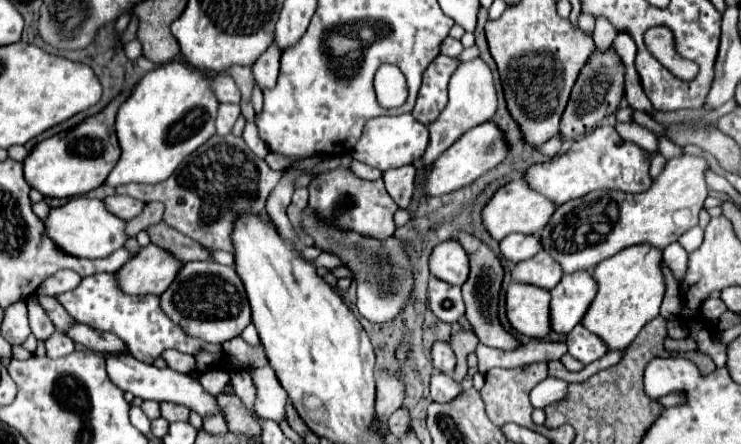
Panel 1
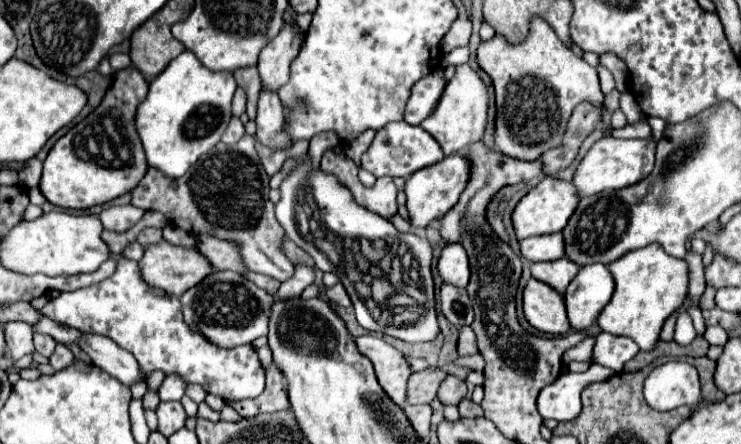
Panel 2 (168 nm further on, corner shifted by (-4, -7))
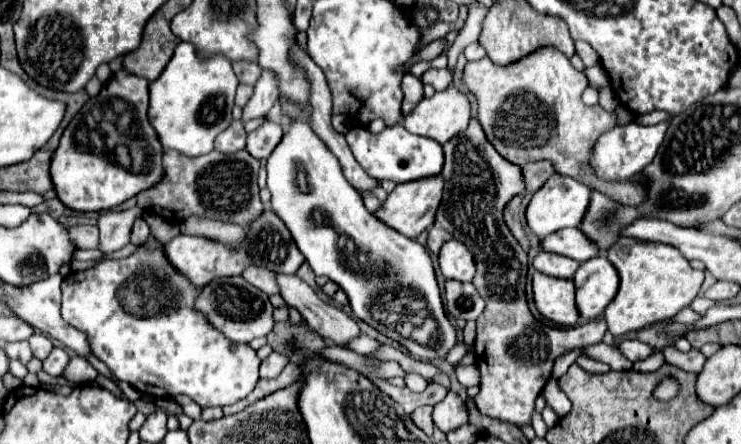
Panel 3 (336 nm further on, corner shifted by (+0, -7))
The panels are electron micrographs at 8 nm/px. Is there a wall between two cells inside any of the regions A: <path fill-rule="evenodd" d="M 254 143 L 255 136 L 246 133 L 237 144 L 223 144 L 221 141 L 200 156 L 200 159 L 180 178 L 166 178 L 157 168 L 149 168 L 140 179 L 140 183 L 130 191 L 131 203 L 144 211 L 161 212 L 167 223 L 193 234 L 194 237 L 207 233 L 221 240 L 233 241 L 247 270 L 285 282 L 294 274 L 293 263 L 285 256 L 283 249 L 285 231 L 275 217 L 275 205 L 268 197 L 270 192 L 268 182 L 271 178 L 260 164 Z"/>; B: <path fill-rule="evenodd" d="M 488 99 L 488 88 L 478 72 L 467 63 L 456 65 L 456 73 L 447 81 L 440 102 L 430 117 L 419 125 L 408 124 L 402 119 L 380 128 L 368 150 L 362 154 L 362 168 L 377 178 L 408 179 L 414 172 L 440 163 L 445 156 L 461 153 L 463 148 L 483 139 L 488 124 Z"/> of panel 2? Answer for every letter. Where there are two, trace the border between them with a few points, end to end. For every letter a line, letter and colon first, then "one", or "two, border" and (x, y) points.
A: one
B: two, border (418, 125), (435, 139), (444, 156)

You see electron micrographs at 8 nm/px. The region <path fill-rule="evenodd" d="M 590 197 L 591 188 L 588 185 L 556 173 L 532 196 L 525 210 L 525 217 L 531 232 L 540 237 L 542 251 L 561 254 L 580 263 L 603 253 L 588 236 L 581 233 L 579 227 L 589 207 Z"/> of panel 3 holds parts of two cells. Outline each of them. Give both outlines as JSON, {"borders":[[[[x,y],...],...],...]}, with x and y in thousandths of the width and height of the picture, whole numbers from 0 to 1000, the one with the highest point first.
{"borders":[[[[748,390],[745,399],[718,441],[709,480],[713,511],[729,538],[767,511],[781,511],[795,466],[798,423],[773,401]]],[[[767,511],[752,518],[746,527],[730,538],[731,565],[757,572],[783,592],[806,581],[814,568],[794,532],[784,525],[783,511]]]]}

